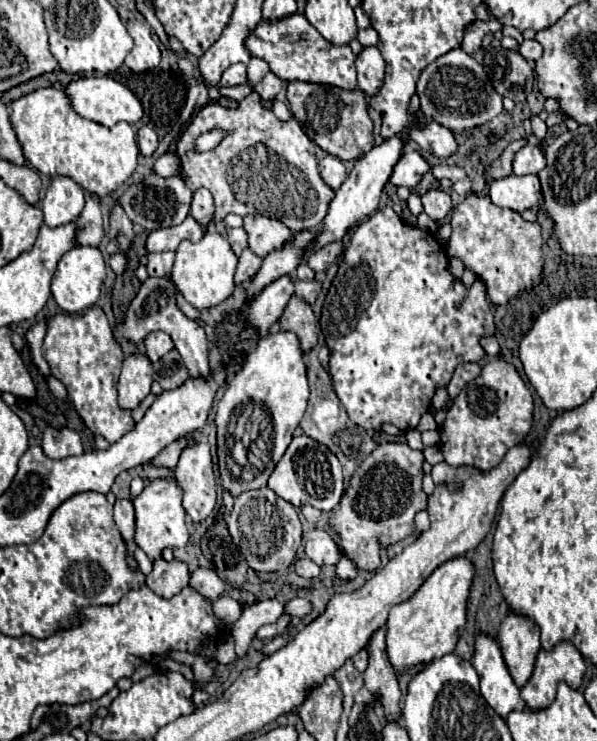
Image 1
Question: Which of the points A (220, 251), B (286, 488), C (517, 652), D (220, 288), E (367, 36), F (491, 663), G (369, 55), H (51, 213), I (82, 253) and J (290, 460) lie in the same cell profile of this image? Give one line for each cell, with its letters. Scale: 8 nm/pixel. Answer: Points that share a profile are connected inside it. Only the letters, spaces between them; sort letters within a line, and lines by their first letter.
A D
B J
C
E
F
G
H
I

